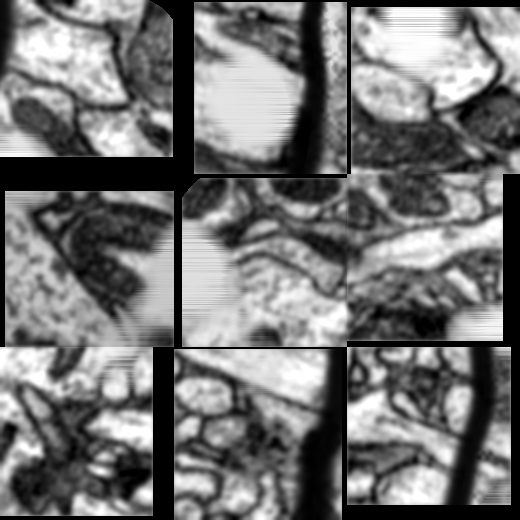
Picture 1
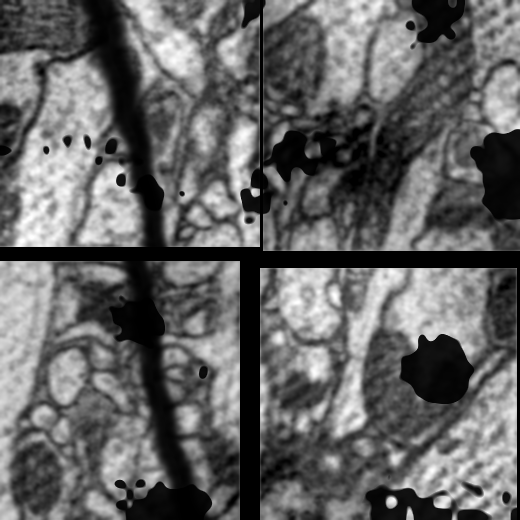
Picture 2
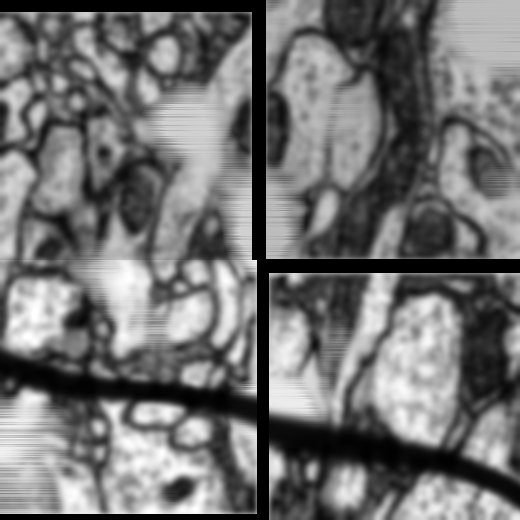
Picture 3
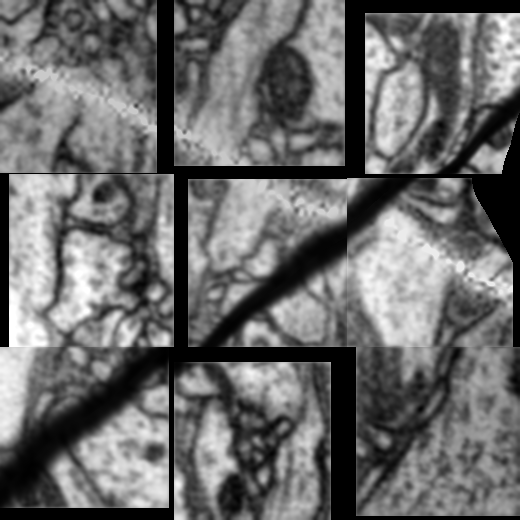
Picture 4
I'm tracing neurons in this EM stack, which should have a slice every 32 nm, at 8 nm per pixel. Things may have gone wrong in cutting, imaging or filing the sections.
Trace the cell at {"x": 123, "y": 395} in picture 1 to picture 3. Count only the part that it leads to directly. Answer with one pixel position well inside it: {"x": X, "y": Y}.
{"x": 197, "y": 431}

